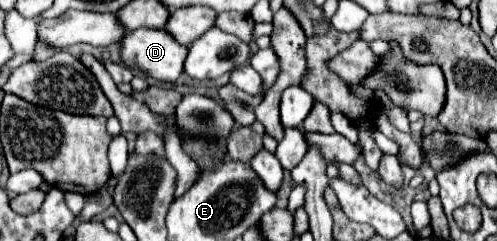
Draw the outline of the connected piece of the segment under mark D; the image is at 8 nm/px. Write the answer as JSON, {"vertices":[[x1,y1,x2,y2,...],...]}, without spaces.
{"vertices":[[139,28,133,32,127,32,121,42,121,58,129,68,139,68,151,78,159,82,175,82,183,74,183,62,189,48,183,44,177,44,173,36,165,30,151,30,151,28]]}

